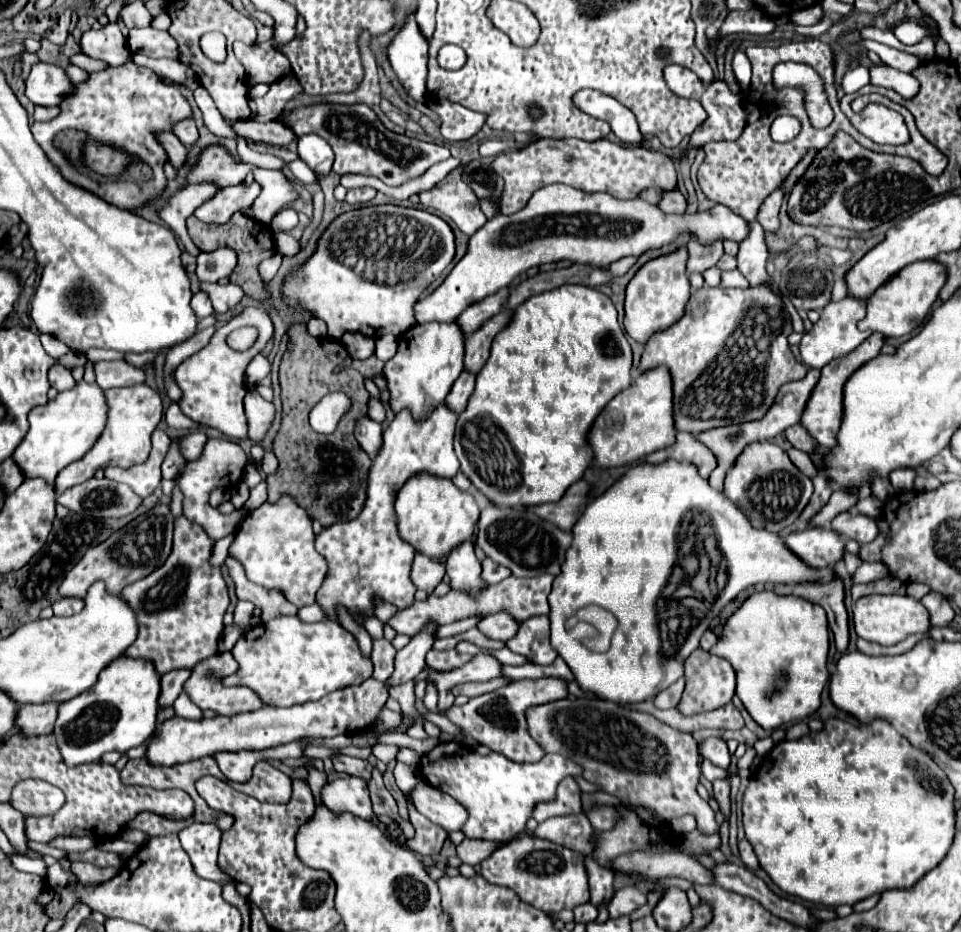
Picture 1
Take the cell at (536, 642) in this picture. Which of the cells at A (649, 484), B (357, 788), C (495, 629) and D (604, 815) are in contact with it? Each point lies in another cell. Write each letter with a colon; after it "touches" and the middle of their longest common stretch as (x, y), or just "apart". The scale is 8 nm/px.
A: touches (550, 637)
B: apart
C: touches (514, 634)
D: apart

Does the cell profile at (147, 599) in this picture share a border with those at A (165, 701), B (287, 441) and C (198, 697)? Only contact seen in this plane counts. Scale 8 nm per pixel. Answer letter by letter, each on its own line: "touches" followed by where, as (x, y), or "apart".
A: touches (175, 669)
B: apart
C: touches (203, 659)

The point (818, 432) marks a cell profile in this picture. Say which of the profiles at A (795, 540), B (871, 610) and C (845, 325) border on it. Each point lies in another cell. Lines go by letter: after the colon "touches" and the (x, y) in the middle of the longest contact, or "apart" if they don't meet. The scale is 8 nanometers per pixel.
A: apart
B: apart
C: touches (847, 353)

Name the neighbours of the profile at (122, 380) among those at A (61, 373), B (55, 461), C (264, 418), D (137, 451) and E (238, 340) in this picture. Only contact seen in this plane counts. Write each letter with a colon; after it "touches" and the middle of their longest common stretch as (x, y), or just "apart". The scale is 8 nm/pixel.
A: apart
B: touches (98, 385)
C: apart
D: touches (124, 386)
E: apart

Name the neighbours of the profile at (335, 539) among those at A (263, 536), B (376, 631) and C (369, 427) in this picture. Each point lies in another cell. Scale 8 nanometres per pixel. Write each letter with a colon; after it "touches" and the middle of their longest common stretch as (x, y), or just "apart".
A: touches (326, 566)
B: touches (365, 618)
C: touches (380, 446)

